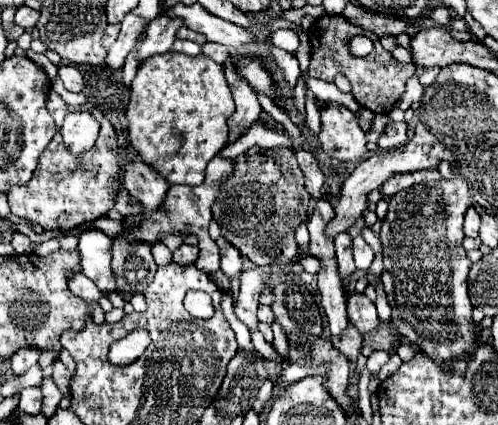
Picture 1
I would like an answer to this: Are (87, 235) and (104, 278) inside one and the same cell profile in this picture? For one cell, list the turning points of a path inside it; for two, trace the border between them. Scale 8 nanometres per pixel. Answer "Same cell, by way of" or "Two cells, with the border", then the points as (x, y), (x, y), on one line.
Same cell, by way of (97, 257)

